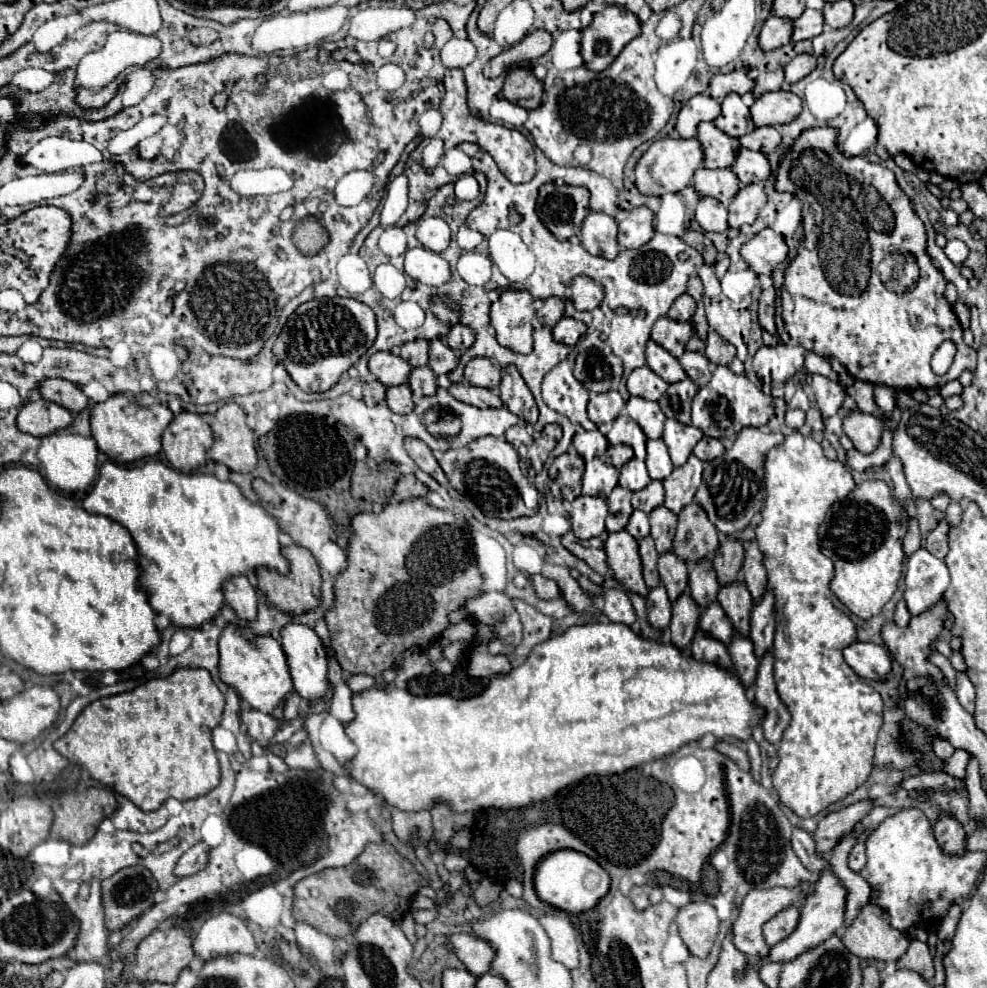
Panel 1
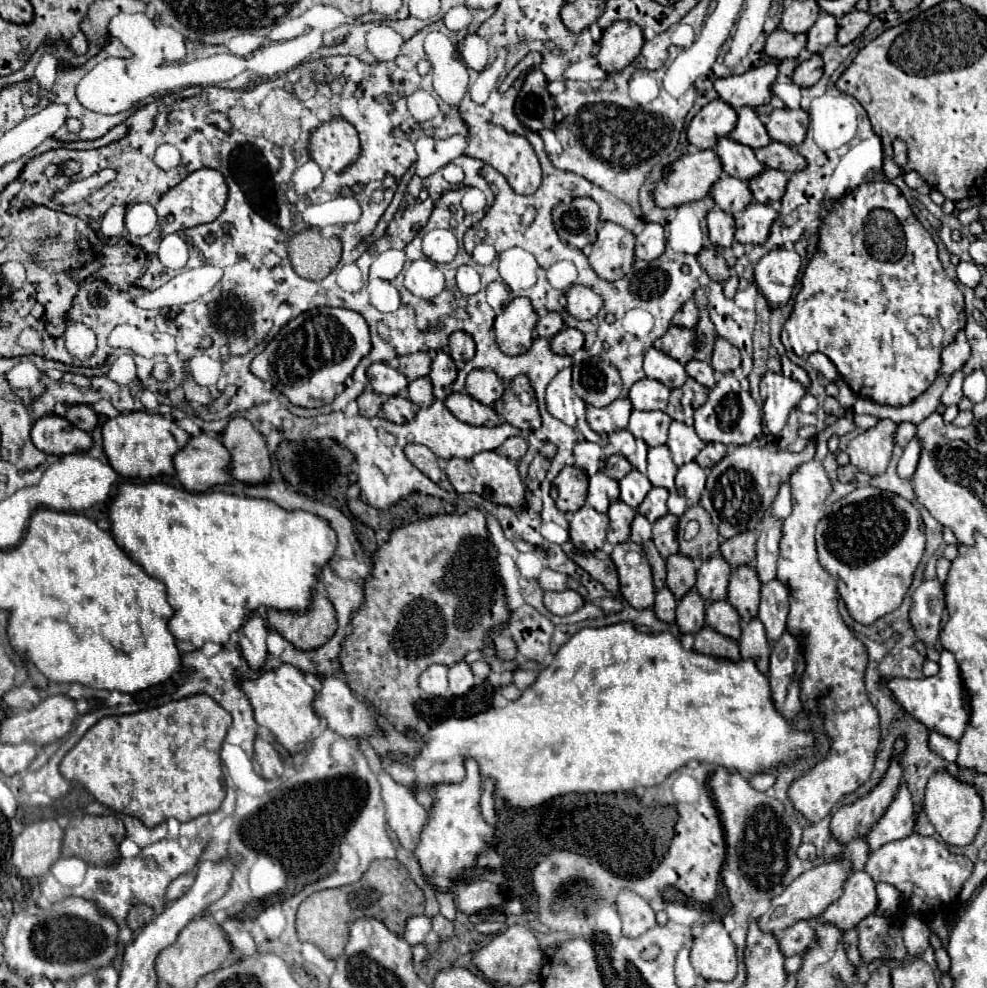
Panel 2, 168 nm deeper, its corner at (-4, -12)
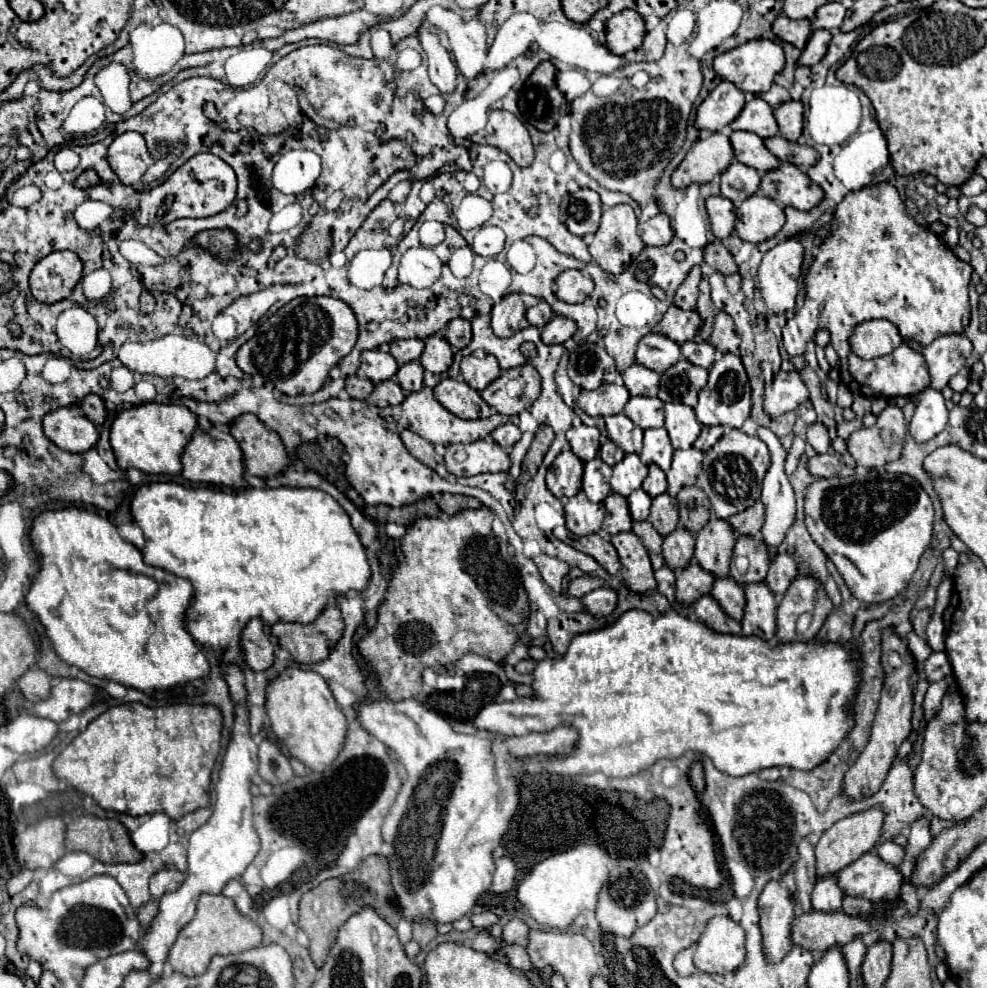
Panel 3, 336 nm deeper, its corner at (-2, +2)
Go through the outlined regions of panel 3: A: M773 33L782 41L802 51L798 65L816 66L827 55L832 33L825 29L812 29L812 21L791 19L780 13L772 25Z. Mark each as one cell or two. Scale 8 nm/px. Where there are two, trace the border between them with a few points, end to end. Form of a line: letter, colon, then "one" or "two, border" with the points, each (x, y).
A: two, border (813, 29), (808, 40), (802, 50)

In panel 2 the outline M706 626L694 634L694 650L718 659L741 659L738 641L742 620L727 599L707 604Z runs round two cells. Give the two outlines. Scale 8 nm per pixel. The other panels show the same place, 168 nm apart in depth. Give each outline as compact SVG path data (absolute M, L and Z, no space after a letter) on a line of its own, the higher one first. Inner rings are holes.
M727 599L707 604L705 623L712 630L726 638L739 641L742 633L742 620L735 608L727 602Z
M707 625L701 627L701 630L698 630L694 636L694 650L701 654L718 659L732 659L732 662L737 662L741 659L738 641L726 638Z

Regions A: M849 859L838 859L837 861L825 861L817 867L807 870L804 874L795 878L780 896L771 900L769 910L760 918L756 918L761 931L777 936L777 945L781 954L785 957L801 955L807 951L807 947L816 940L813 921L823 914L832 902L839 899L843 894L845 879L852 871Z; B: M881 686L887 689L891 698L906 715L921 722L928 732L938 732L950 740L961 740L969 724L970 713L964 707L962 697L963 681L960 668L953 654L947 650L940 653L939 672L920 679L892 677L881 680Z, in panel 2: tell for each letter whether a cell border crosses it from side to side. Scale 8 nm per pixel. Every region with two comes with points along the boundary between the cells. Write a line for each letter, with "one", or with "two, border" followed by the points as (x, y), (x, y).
A: two, border (812, 922), (801, 919), (786, 927), (777, 936)
B: one

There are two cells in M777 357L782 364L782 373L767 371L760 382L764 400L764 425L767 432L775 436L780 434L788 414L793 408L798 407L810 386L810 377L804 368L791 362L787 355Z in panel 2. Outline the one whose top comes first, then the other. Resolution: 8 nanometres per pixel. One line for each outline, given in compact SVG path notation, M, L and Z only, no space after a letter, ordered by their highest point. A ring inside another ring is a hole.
M787 355L777 356L782 364L782 373L785 376L790 376L794 380L798 380L803 386L808 388L810 386L810 377L804 368L801 368L798 363L794 364L787 358Z
M771 371L764 374L760 383L764 400L762 404L764 425L768 433L777 436L784 428L790 411L798 407L807 388L790 376Z

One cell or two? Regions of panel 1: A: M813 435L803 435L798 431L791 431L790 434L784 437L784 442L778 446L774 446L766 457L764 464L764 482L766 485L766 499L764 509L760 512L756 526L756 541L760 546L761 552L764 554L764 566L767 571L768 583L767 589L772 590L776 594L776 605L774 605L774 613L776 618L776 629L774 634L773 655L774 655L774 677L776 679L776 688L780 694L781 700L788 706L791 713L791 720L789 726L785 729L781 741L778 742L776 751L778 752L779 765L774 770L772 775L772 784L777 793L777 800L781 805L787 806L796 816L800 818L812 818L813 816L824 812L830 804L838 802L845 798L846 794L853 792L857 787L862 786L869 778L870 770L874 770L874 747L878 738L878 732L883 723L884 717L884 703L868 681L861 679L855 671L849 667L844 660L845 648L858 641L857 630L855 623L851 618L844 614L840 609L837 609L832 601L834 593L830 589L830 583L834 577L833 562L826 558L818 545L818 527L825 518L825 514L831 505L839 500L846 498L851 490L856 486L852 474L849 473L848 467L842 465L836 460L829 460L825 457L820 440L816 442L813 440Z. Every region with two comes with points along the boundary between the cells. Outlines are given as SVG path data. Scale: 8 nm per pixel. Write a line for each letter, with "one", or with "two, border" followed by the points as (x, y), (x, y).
A: one

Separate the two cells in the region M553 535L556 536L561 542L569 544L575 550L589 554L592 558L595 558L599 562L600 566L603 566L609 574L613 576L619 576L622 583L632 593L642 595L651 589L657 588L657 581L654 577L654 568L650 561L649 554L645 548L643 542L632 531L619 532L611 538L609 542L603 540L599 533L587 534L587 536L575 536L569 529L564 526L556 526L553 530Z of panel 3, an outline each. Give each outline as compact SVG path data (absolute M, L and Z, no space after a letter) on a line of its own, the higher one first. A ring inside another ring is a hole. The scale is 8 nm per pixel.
M559 525L553 530L553 535L561 540L561 542L565 542L565 544L575 548L575 550L595 558L600 566L603 566L609 574L613 576L620 575L622 564L615 546L611 544L611 541L603 540L599 533L575 536L566 528L566 525Z
M632 531L619 532L611 538L622 567L619 578L632 593L642 595L657 588L654 568L643 542Z

